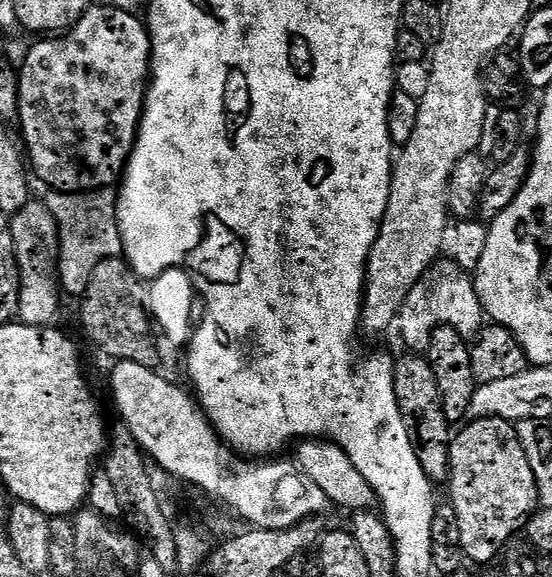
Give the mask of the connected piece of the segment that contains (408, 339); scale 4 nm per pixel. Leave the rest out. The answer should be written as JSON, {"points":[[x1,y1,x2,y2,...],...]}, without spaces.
{"points":[[450,257,439,258,409,291,396,320,403,343,409,352,424,355,429,352,431,337,436,328,450,323,459,335,473,340,483,328,483,306,476,293,473,278]]}

